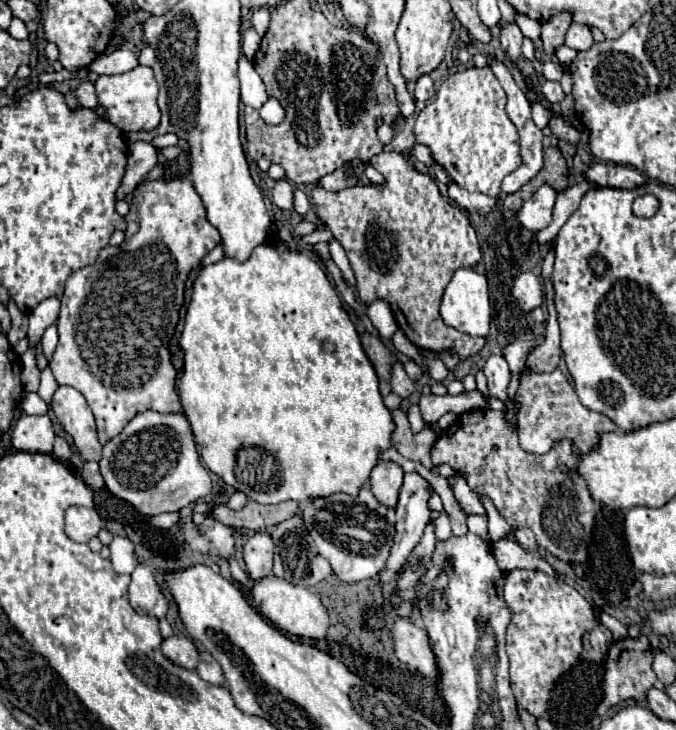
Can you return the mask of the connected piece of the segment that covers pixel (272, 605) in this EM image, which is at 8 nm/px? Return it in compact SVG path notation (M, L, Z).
M275 575L261 579L253 587L253 605L263 617L267 617L273 625L277 625L279 629L283 629L291 636L303 637L303 639L326 638L329 615L323 609L321 597L301 585L293 585Z

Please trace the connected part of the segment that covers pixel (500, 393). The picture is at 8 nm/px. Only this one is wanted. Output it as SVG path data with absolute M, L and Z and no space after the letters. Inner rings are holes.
M491 355L483 367L483 373L489 381L489 395L507 401L507 385L511 379L511 371L503 355Z

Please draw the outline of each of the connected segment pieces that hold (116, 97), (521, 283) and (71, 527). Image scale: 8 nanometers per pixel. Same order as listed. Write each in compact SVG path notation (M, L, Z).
M137 65L135 69L121 73L121 75L103 75L95 81L95 91L99 105L105 109L107 119L117 125L123 133L131 133L131 127L143 127L145 131L151 131L153 127L159 125L159 107L157 107L157 81L153 77L151 67Z
M529 271L521 273L515 279L513 297L517 299L517 303L519 303L519 307L523 311L533 311L533 309L541 307L541 303L543 303L543 285L541 285L541 279L535 277Z
M69 507L65 513L65 533L77 543L87 543L101 531L101 517L95 509Z

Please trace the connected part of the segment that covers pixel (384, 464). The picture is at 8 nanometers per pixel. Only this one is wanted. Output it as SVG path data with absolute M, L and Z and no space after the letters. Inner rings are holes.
M379 461L371 471L369 485L381 505L395 509L397 495L403 485L403 469L393 461Z

